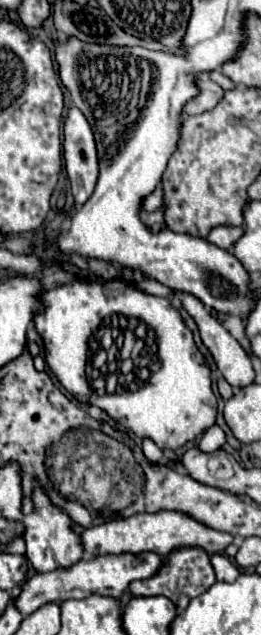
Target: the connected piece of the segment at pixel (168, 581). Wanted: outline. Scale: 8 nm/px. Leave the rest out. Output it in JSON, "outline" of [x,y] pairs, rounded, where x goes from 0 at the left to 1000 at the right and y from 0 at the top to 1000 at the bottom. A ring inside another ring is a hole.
{"outline":[[[720,861],[720,865],[690,865],[690,868],[667,868],[659,874],[644,874],[621,896],[590,909],[498,918],[498,931],[513,937],[544,937],[544,940],[605,940],[605,937],[644,940],[674,953],[682,962],[705,962],[736,940],[759,940],[820,918],[828,918],[828,909],[820,909],[797,871],[782,871],[774,865],[751,865],[751,861]]]}

